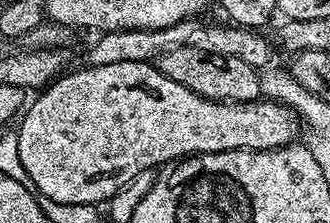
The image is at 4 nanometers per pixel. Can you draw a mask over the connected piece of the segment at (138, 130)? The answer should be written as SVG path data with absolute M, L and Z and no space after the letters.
M121 61L121 65L97 65L96 67L83 65L80 71L70 71L60 75L54 83L36 94L39 96L36 97L35 104L32 107L30 104L22 112L21 118L18 120L18 123L20 122L19 128L17 128L19 136L17 153L21 155L21 165L25 169L30 186L43 199L52 199L54 203L103 205L111 200L113 193L117 193L117 189L121 189L121 185L125 185L125 181L133 181L133 177L137 177L137 173L145 173L160 165L170 165L187 158L188 155L204 155L205 153L221 153L222 151L272 151L296 142L297 136L295 134L298 133L299 127L301 131L300 120L295 112L290 107L286 107L284 103L277 103L274 99L266 97L260 97L248 103L229 103L218 99L206 99L198 95L196 91L190 91L185 85L165 77L165 73L161 73L158 66L152 65L150 62Z

